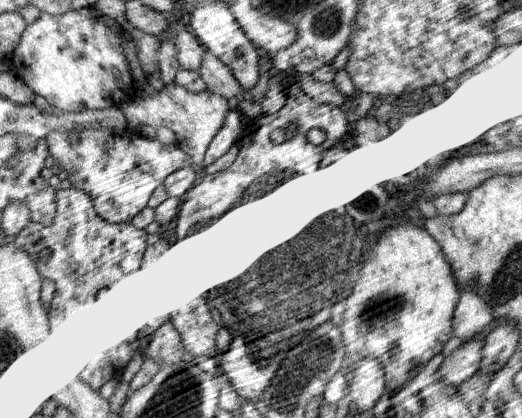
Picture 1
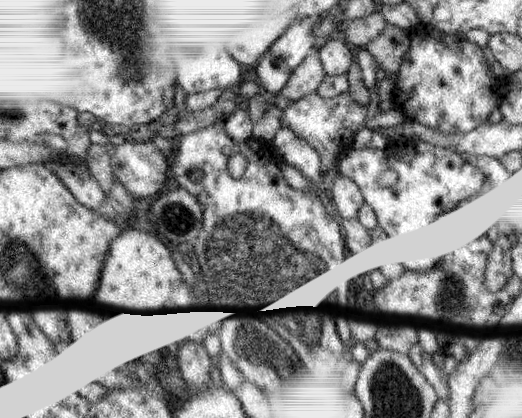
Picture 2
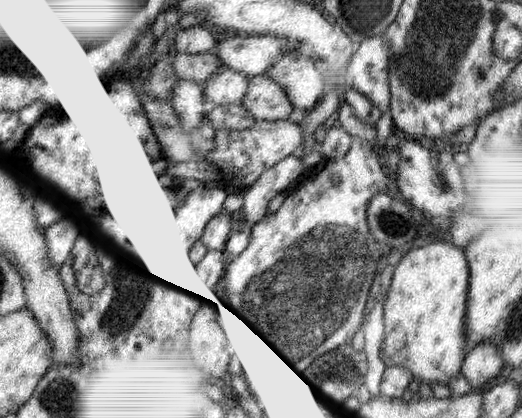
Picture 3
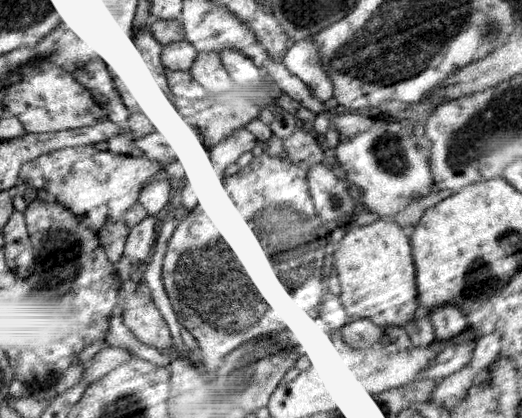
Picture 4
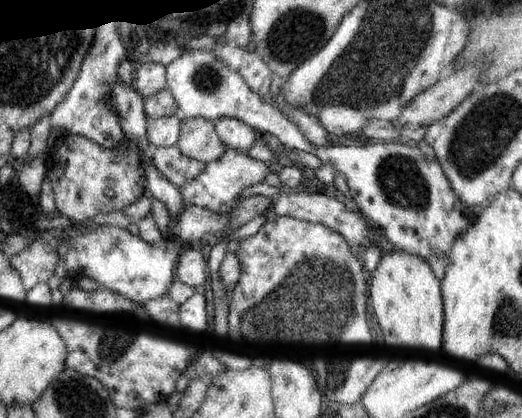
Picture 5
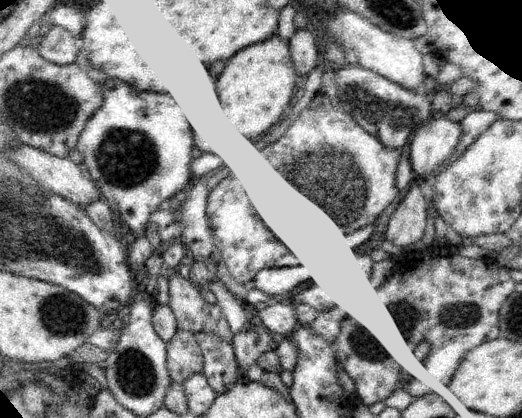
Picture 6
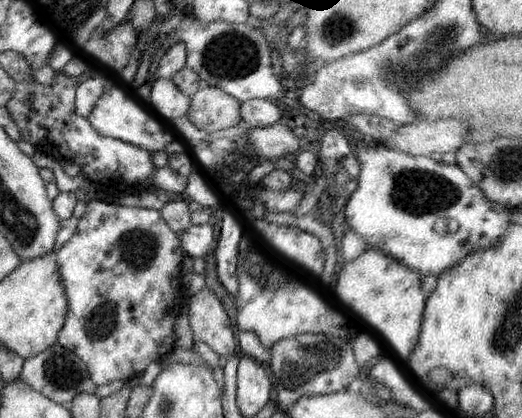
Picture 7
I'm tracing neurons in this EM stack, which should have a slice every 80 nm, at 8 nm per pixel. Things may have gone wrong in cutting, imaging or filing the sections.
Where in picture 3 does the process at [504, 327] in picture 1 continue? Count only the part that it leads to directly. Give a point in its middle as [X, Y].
[499, 403]

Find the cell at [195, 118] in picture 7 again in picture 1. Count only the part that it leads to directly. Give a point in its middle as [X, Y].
[216, 76]

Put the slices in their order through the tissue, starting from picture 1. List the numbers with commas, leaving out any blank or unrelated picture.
1, 2, 3, 4, 5, 6, 7

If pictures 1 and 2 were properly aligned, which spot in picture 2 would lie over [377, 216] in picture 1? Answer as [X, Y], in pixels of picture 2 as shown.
[168, 233]

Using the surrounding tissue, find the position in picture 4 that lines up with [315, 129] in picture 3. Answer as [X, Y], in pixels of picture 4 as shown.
[261, 107]

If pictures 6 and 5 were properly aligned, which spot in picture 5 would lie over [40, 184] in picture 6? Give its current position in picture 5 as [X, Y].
[414, 95]

